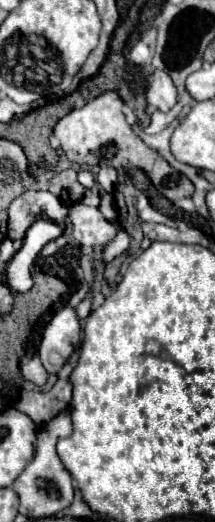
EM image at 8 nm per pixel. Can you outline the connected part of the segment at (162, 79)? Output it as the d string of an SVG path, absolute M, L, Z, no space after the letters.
M156 71L150 77L150 87L146 93L150 109L158 111L170 111L178 103L178 89L174 81L164 71Z

